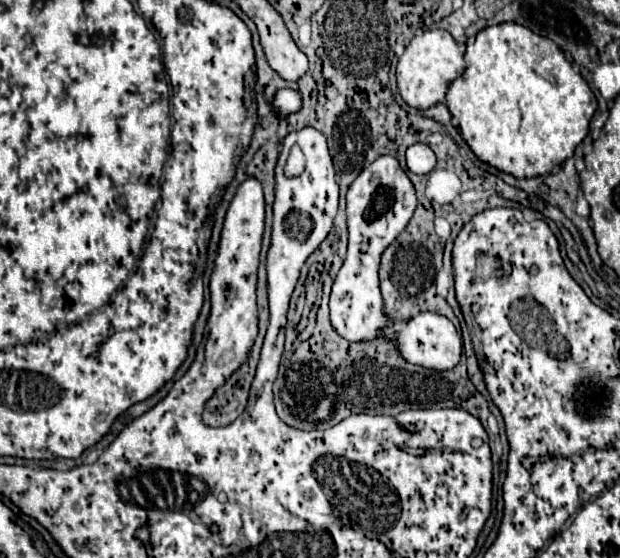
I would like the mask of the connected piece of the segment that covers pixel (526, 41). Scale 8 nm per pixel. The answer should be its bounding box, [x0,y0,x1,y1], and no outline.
[446,23,598,177]

